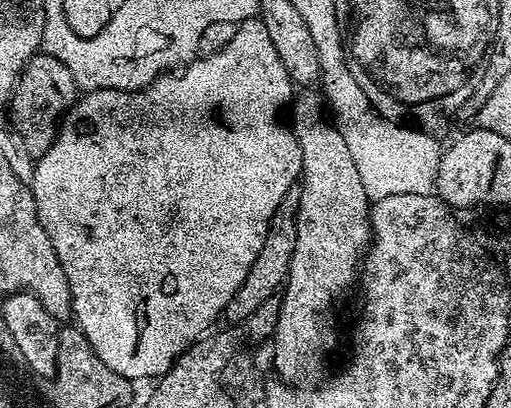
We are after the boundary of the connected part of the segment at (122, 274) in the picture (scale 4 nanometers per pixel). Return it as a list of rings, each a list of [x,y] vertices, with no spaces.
[[[256,16],[238,24],[231,43],[227,43],[223,51],[194,59],[176,71],[162,73],[147,88],[136,89],[134,93],[118,89],[86,92],[78,96],[69,112],[61,118],[57,138],[42,157],[36,158],[31,188],[39,223],[43,223],[43,231],[47,231],[47,239],[51,239],[55,255],[59,255],[63,275],[69,284],[76,328],[87,335],[95,355],[99,355],[99,359],[103,359],[111,371],[128,377],[134,383],[140,383],[144,377],[164,377],[179,355],[186,353],[196,341],[206,336],[214,328],[213,320],[220,318],[229,308],[243,279],[247,279],[247,271],[251,271],[251,263],[255,263],[255,259],[259,259],[259,251],[263,251],[269,224],[279,203],[283,203],[283,194],[292,185],[298,184],[301,176],[299,143],[286,118],[285,121],[281,118],[284,113],[286,116],[294,100],[293,89],[295,82],[287,75],[287,67],[283,67],[279,51],[275,51],[271,43],[271,34],[260,16]]]

